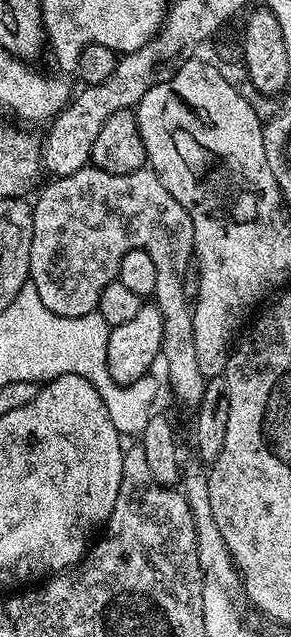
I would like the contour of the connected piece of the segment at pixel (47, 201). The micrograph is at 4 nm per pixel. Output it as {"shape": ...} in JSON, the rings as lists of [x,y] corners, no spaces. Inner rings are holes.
{"shape":[[[88,165],[82,167],[77,173],[69,173],[68,175],[52,178],[50,182],[51,184],[36,199],[33,199],[33,206],[31,208],[31,212],[33,213],[33,245],[29,245],[29,269],[31,270],[29,281],[37,289],[37,297],[41,297],[41,302],[44,303],[45,309],[49,309],[61,317],[81,317],[82,315],[87,315],[90,311],[98,308],[101,289],[105,289],[105,285],[112,282],[118,276],[121,257],[125,257],[125,253],[129,253],[129,249],[145,249],[145,253],[149,253],[149,257],[153,257],[153,265],[157,265],[157,290],[153,299],[163,318],[163,350],[161,355],[164,360],[167,358],[167,379],[171,382],[171,391],[188,409],[198,407],[203,396],[205,376],[201,373],[201,365],[197,365],[197,349],[193,341],[193,317],[191,316],[193,307],[185,295],[182,281],[187,267],[192,266],[195,253],[193,221],[189,221],[189,213],[185,213],[185,205],[181,205],[181,201],[177,201],[177,197],[173,197],[173,193],[169,193],[169,189],[165,189],[165,185],[161,185],[159,178],[150,169],[118,175],[117,173],[105,173],[101,169]]]}

